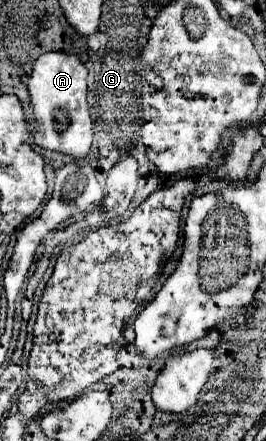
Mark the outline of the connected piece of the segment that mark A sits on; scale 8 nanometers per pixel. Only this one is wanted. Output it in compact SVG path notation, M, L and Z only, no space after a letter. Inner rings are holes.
M43 53L33 67L27 83L33 109L33 141L35 145L71 155L73 159L87 157L91 149L93 129L87 107L87 67L75 55Z

